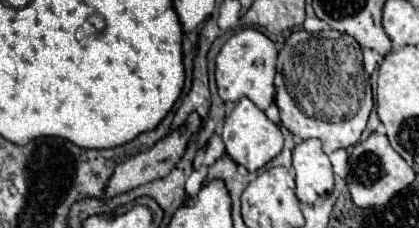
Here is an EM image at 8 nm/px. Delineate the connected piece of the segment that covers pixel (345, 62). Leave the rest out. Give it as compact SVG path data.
M305 30L293 32L285 40L277 60L275 104L281 110L283 126L303 140L319 138L325 154L357 144L373 108L371 82L363 70L359 44L335 30L313 34Z

